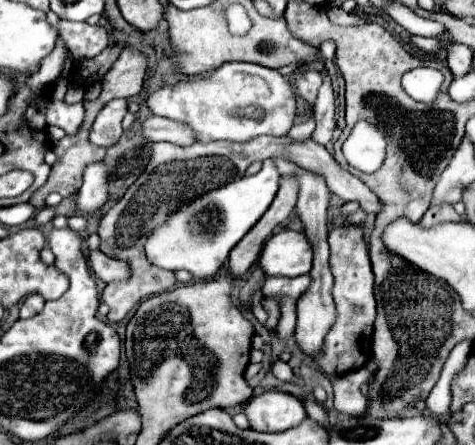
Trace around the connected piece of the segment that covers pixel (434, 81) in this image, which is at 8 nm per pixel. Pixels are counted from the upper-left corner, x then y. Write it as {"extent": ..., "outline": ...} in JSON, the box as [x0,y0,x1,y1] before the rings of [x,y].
{"extent":[402,67,444,103],"outline":[[[418,67],[418,69],[408,71],[402,77],[402,87],[414,101],[430,103],[430,101],[434,101],[442,81],[444,81],[444,75],[438,69]]]}

